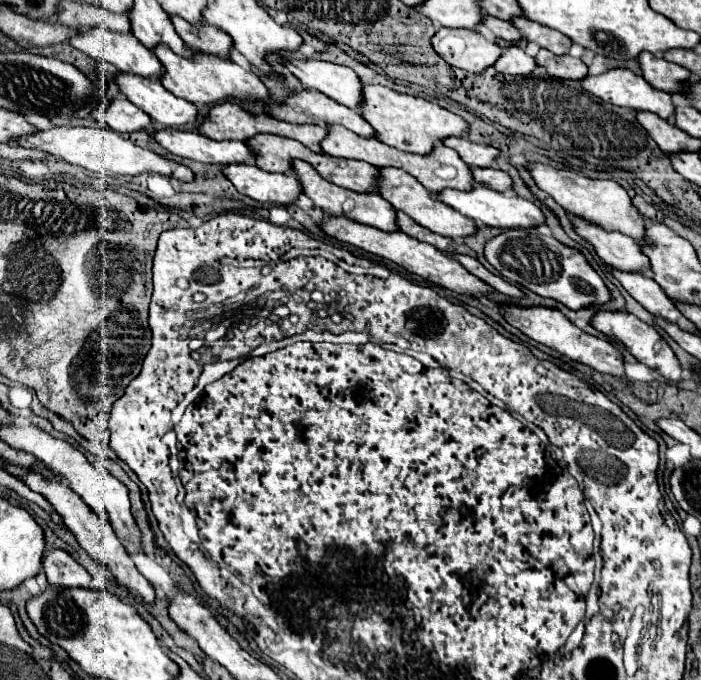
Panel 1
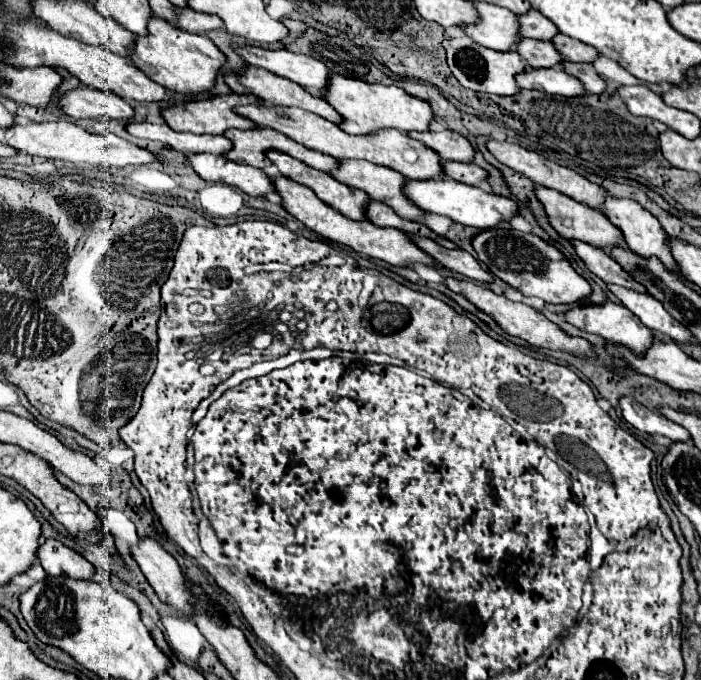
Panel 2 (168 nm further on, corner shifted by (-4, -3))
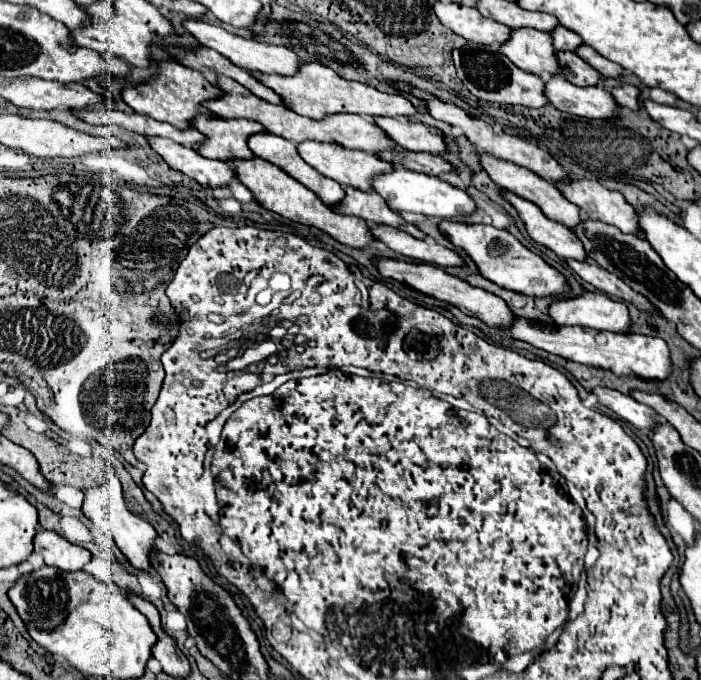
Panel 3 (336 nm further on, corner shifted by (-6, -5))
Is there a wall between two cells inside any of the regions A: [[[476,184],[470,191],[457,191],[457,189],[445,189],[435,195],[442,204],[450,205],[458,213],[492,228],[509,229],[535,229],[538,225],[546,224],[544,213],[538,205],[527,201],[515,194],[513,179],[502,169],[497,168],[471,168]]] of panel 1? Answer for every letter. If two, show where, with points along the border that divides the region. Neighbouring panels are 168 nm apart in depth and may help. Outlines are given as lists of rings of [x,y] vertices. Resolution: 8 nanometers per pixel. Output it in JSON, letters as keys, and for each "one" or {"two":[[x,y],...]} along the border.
{"A":{"two":[[476,183],[483,184],[500,192],[514,194]]}}

